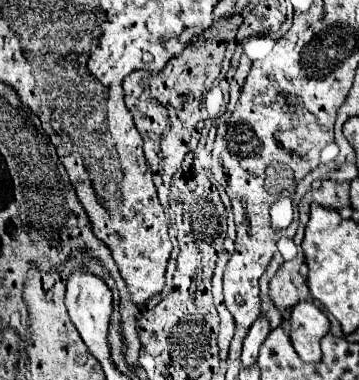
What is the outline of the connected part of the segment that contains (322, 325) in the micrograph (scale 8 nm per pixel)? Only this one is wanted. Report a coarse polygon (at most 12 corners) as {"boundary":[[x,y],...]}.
{"boundary":[[312,302],[292,308],[292,344],[322,362],[330,320]]}

